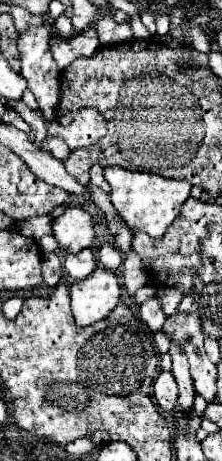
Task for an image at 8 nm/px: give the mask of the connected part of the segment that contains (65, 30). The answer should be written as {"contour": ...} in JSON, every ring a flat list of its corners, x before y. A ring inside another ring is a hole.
{"contour":[[59,16,59,18,53,22,53,26,55,26,57,38,63,38,63,40,73,38,73,28,71,28,71,20,69,20,69,18]]}

